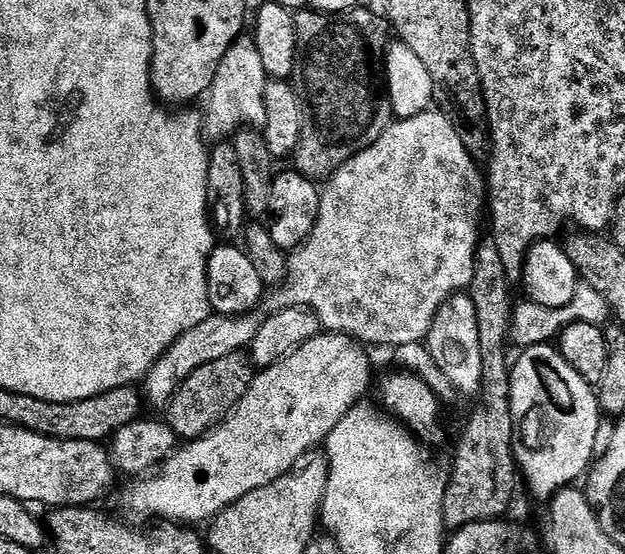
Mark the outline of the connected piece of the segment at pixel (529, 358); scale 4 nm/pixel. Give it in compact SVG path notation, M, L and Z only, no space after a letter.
M553 343L532 344L523 347L521 352L522 357L518 361L515 359L510 369L510 413L515 425L522 427L523 424L526 427L520 432L521 447L522 444L526 448L536 447L538 440L530 427L533 424L546 423L546 445L543 446L542 452L546 455L547 497L552 498L561 488L573 485L578 479L581 481L595 459L596 430L600 419L598 397L592 385L580 378L576 370L572 370L572 366Z

